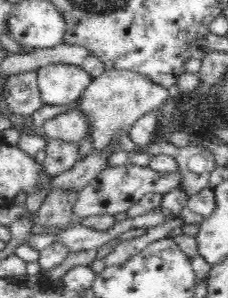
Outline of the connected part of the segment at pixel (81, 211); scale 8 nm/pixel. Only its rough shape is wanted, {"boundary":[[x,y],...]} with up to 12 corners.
{"boundary":[[107,166],[81,191],[76,219],[126,213],[147,193],[169,193],[182,174]]}

